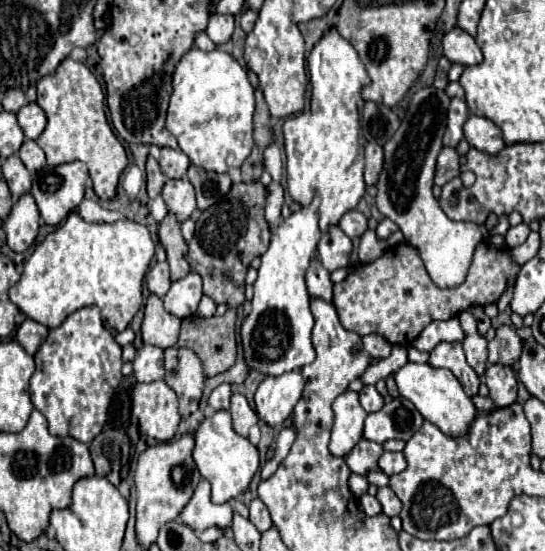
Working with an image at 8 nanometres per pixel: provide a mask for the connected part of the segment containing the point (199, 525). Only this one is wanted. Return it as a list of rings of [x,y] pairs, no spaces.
[[[201,479],[197,485],[191,501],[185,505],[183,513],[179,515],[179,521],[189,525],[195,531],[205,531],[209,527],[231,527],[233,519],[233,509],[229,503],[223,505],[213,505],[209,499],[209,483]]]

